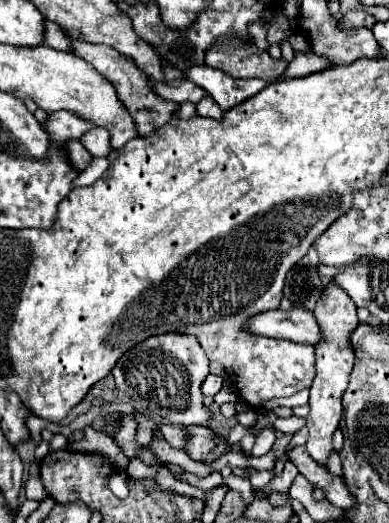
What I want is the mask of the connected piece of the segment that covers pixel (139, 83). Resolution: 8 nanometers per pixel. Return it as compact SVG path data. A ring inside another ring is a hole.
M71 39L71 43L73 43L75 55L79 55L81 59L93 63L93 67L113 83L121 103L129 109L129 113L131 113L131 117L135 121L139 135L147 137L147 135L155 133L155 129L163 127L179 111L179 105L175 105L173 101L165 101L163 97L159 97L153 91L151 81L147 79L147 75L143 71L139 71L137 65L131 59L115 53L115 49L111 49L107 45L93 45L93 43L83 43L83 41L75 41L75 39Z

